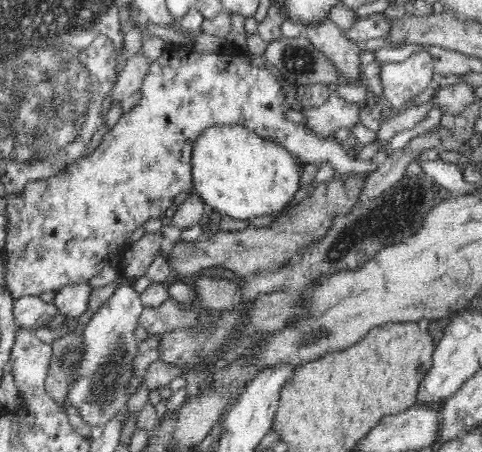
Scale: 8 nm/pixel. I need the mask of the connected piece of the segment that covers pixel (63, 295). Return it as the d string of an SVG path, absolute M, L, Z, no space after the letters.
M88 283L71 284L62 287L56 292L53 300L57 305L57 311L66 318L78 319L88 311L88 299L91 293L91 286Z

